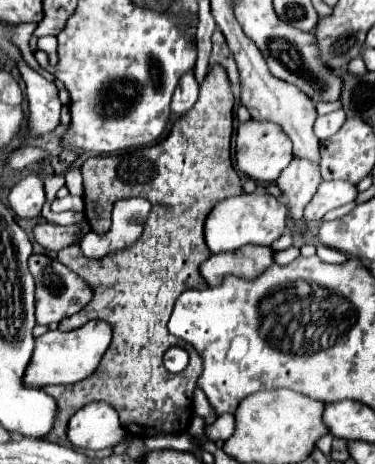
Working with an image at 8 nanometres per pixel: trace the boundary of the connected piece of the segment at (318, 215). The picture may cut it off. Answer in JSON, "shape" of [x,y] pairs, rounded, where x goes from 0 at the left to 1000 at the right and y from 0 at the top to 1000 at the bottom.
{"shape":[[[861,390],[845,407],[845,416],[835,420],[835,429],[824,433],[824,442],[813,446],[813,472],[861,472],[861,463],[904,442],[936,438],[952,425],[952,403],[931,399],[925,390]]]}

